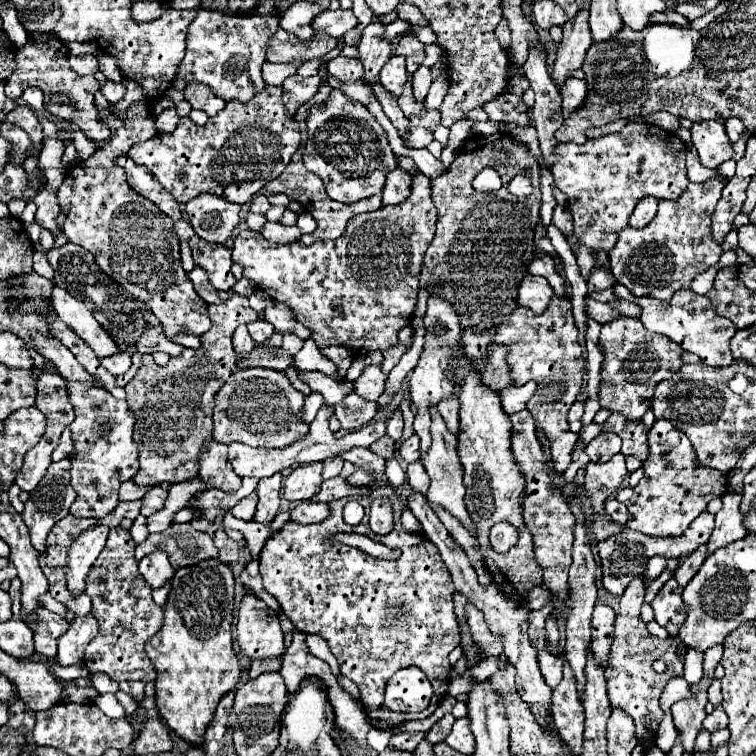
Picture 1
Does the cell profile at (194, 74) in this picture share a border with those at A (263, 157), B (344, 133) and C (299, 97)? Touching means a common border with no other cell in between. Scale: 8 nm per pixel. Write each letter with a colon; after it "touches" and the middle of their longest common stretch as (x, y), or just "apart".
A: touches (248, 100)
B: apart
C: apart

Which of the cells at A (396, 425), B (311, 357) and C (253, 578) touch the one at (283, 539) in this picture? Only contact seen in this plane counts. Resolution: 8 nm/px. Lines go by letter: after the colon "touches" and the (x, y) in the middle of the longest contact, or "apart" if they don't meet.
A: apart
B: apart
C: touches (265, 587)

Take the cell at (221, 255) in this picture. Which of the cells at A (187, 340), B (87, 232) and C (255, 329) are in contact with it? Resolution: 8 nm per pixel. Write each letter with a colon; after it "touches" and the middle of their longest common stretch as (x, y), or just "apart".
A: apart
B: touches (175, 231)
C: apart

